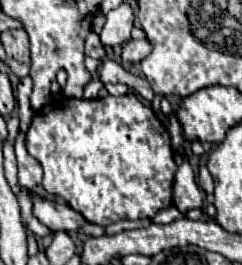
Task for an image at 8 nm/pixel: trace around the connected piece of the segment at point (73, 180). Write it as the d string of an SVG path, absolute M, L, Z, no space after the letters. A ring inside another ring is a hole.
M134 93L104 99L58 97L34 113L26 133L28 153L38 159L44 169L42 185L48 193L60 195L70 207L96 225L110 225L120 219L152 219L160 209L172 205L172 181L176 173L170 133L154 113Z

